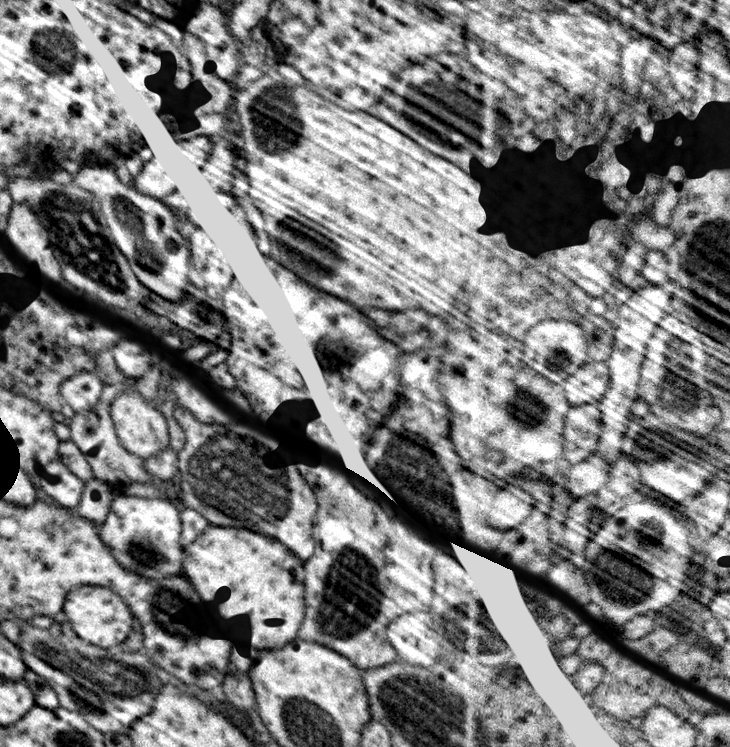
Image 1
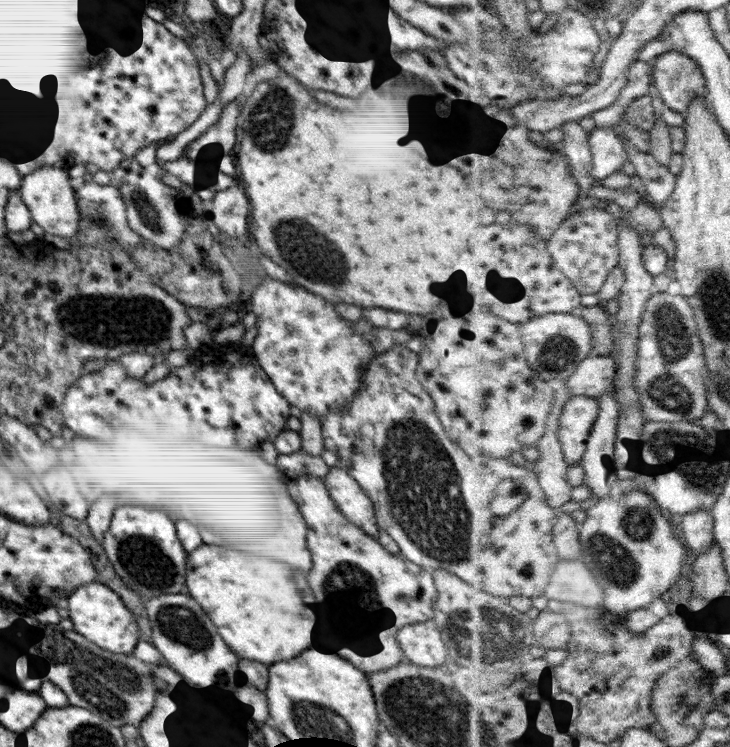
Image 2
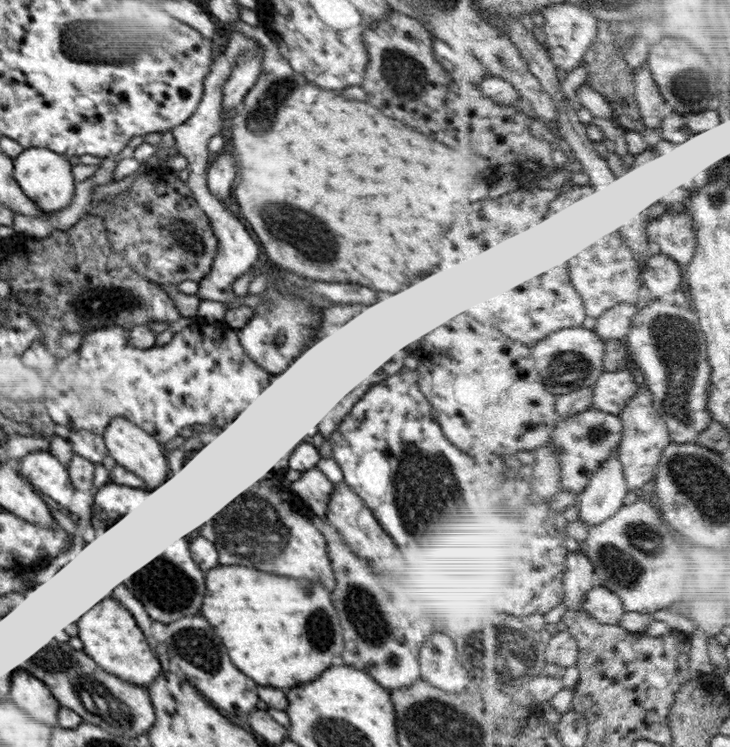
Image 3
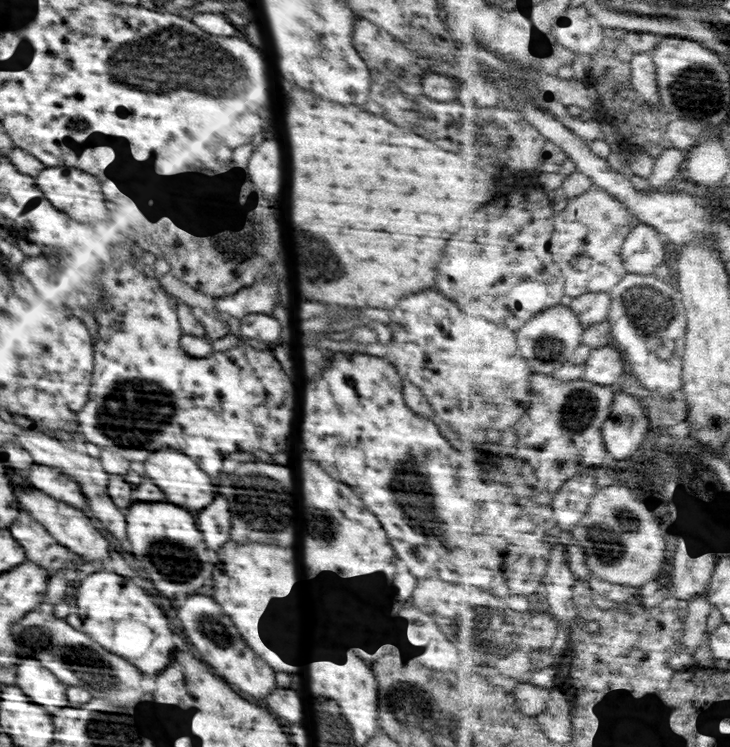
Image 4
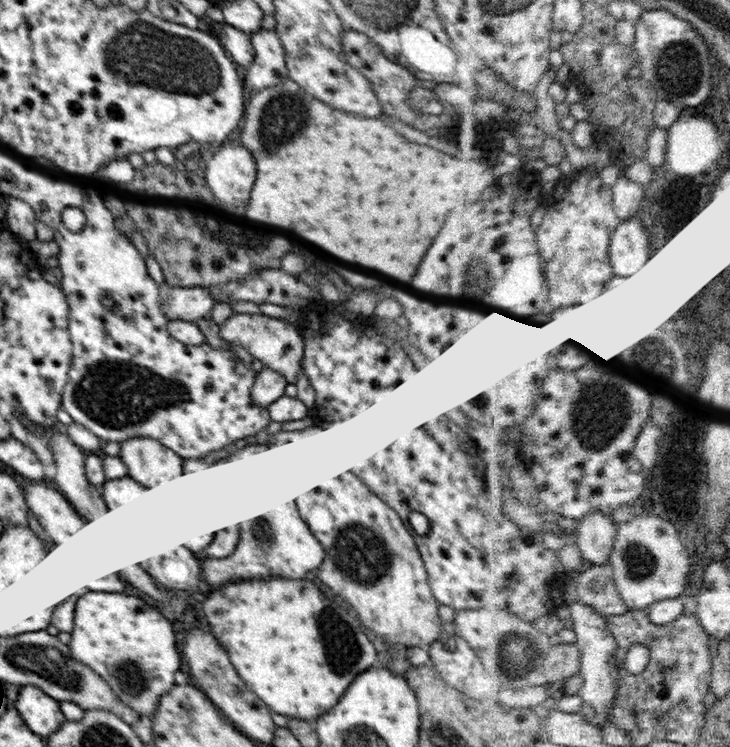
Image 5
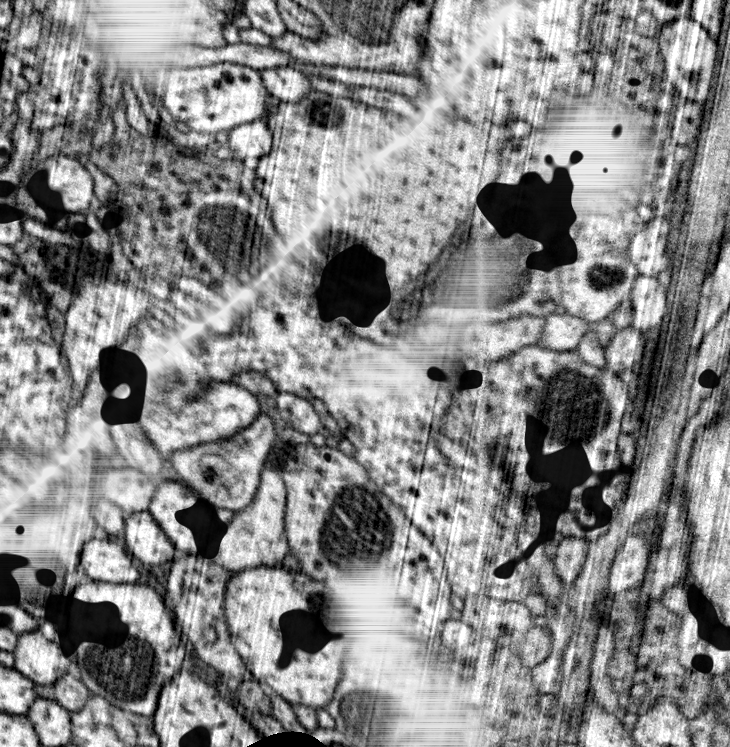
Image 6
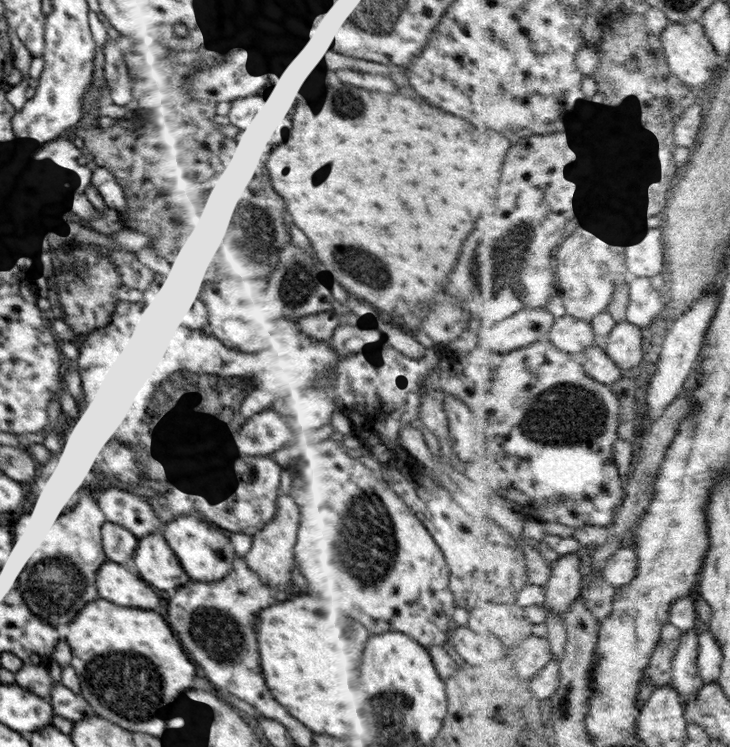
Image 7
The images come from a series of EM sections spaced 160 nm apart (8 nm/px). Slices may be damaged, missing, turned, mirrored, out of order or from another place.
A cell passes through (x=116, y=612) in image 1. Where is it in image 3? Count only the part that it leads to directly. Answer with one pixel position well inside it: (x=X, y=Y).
(x=110, y=635)

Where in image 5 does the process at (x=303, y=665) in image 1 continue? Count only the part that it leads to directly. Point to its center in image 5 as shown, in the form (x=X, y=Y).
(x=373, y=735)

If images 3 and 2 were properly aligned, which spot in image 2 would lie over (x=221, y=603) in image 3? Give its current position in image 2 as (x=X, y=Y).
(x=209, y=585)

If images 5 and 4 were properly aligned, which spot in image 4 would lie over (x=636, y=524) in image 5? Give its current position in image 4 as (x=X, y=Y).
(x=608, y=507)

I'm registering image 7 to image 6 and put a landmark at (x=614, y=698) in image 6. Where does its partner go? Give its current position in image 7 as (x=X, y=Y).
(x=610, y=698)

